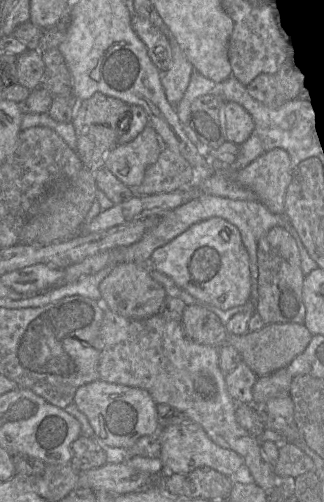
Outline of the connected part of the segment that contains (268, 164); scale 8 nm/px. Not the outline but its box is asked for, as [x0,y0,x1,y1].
[233,148,293,215]

